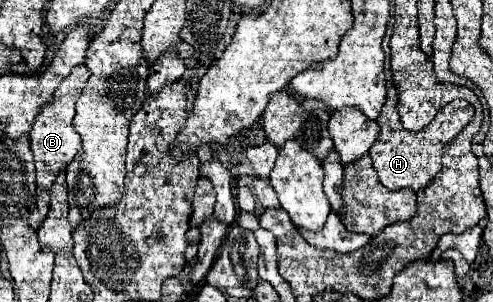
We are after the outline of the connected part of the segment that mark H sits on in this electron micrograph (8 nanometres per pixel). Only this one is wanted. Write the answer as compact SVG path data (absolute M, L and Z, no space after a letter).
M388 84L386 88L388 88L388 98L380 110L378 120L376 120L382 130L380 130L380 136L368 154L370 154L372 164L380 176L380 182L388 190L412 188L414 192L418 192L440 172L440 156L444 152L444 146L450 144L454 140L454 136L458 132L462 132L462 128L472 120L474 108L470 102L462 100L462 108L452 108L452 122L432 122L428 128L424 128L420 132L408 132L402 128L400 116L396 112L398 96L394 92L394 86Z

